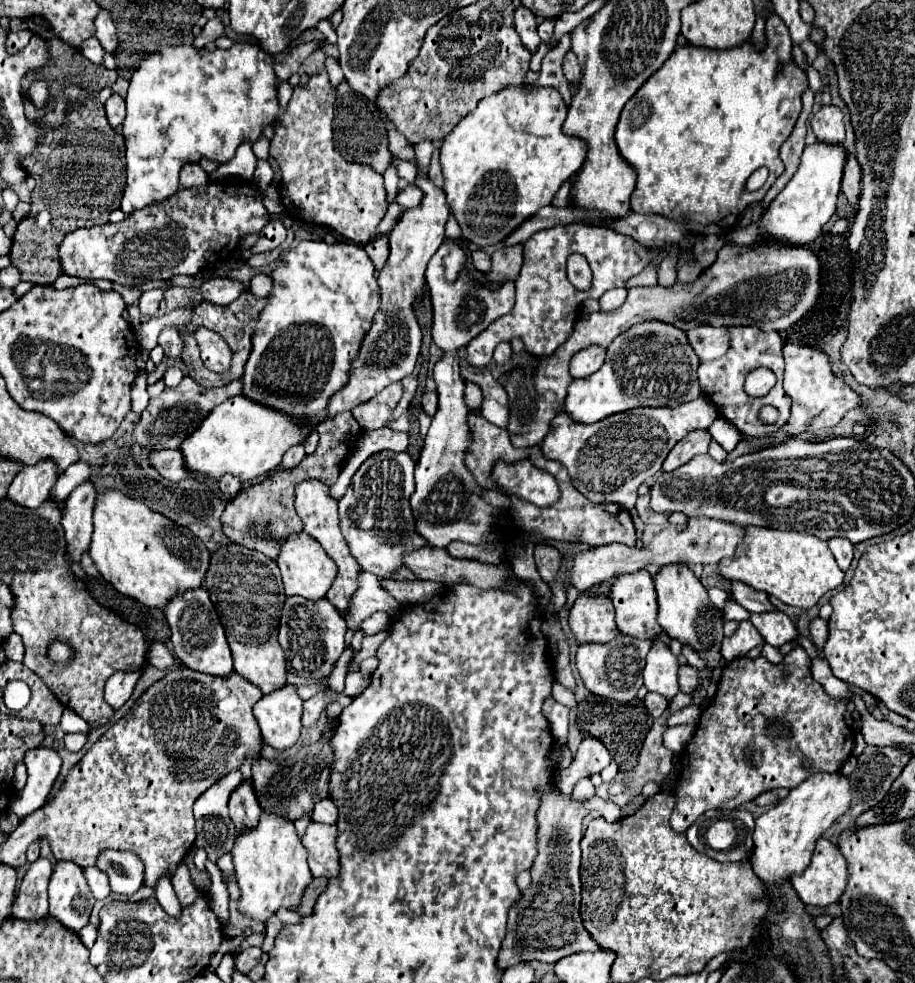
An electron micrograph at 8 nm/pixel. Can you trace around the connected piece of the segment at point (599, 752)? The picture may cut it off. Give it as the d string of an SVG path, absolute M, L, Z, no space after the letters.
M586 736L582 740L570 768L560 770L560 776L556 778L556 784L566 796L572 796L572 790L574 790L578 780L582 780L586 776L592 776L596 772L602 772L610 764L610 760L612 760L612 756L606 750L606 746L598 738L588 738Z

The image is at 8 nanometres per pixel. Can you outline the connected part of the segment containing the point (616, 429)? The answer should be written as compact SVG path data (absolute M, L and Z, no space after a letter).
M704 396L678 408L636 408L612 414L594 424L572 422L566 412L560 412L550 422L550 430L540 446L546 458L558 460L568 468L572 484L586 498L592 502L614 502L632 510L638 498L638 486L662 470L662 464L676 442L696 428L710 428L716 418L716 406Z

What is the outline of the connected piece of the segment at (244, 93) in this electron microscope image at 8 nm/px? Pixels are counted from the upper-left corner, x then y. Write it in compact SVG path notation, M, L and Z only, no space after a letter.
M234 42L232 48L216 48L208 52L196 46L164 46L162 50L148 54L142 64L134 70L130 88L126 94L126 120L124 142L126 142L126 174L128 182L122 196L122 212L132 214L152 202L162 202L178 192L180 170L188 164L196 164L202 158L218 164L228 162L242 142L254 144L264 128L276 128L284 110L278 102L278 82L274 74L274 56L262 50L254 42Z

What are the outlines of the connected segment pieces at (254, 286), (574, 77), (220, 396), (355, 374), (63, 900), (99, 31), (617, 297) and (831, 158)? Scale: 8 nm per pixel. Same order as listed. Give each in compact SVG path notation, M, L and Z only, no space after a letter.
M264 272L254 274L252 280L250 280L250 290L256 296L268 296L270 290L272 290L272 276L264 274Z
M568 52L564 56L564 62L562 62L562 70L564 70L564 76L576 84L578 82L578 62L576 62L576 56L572 52Z
M184 376L184 380L176 388L164 388L164 392L158 398L150 398L148 408L142 412L140 422L134 428L134 438L138 444L148 446L152 450L162 450L162 448L178 448L188 434L196 432L196 426L210 414L210 410L228 398L236 396L242 392L242 382L230 382L228 386L222 388L208 388L204 390L198 382L194 382L190 376Z
M418 176L416 186L422 188L424 200L416 208L404 210L398 224L388 234L390 258L378 274L378 282L382 288L380 308L372 320L372 328L362 338L358 356L352 360L344 390L336 392L328 402L328 418L334 418L336 414L342 414L346 410L352 410L354 406L374 398L380 390L384 390L392 382L400 382L402 378L412 374L414 364L420 356L422 328L414 306L424 296L424 286L426 286L424 272L430 258L444 242L444 226L450 210L448 210L446 194L440 188L436 188L428 178Z
M58 862L54 866L48 898L50 916L64 922L72 932L80 932L88 924L88 916L96 902L86 886L82 868L74 862Z
M100 8L98 16L96 16L96 38L100 40L100 44L106 52L116 50L116 26L114 26L110 10L106 10L106 8Z
M614 288L614 290L608 290L600 296L600 312L612 312L612 310L618 310L622 304L624 304L624 298L628 294L628 288Z
M826 142L808 144L804 148L798 172L792 176L792 180L786 184L786 188L772 200L772 204L768 206L768 212L762 216L762 220L754 226L734 230L728 242L744 246L744 244L752 244L758 238L766 236L766 238L782 238L784 242L790 242L796 246L812 244L814 238L820 234L822 226L836 212L836 200L840 194L846 158L848 158L848 152L842 144L838 144L838 146L830 146Z

